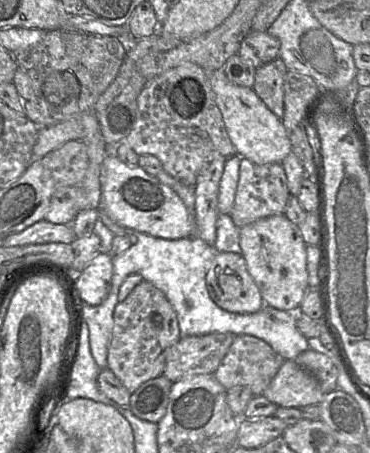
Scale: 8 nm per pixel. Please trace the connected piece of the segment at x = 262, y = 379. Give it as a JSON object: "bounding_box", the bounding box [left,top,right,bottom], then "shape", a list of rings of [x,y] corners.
{"bounding_box":[214,335,285,396],"shape":[[[237,335],[214,376],[226,390],[242,385],[249,387],[254,396],[260,396],[285,361],[266,341],[251,335]]]}

